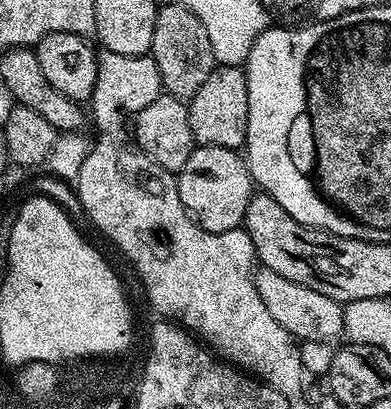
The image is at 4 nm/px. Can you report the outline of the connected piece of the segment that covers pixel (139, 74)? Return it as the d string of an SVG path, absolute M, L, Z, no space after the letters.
M102 50L97 55L98 78L95 79L94 90L88 101L88 110L92 119L96 119L96 124L108 136L113 136L118 143L129 143L130 132L124 129L124 119L135 117L146 106L150 106L155 98L158 98L163 93L163 84L161 82L161 74L158 71L158 66L152 58L148 64L144 64L144 68L140 68L140 56L114 54L112 51Z

